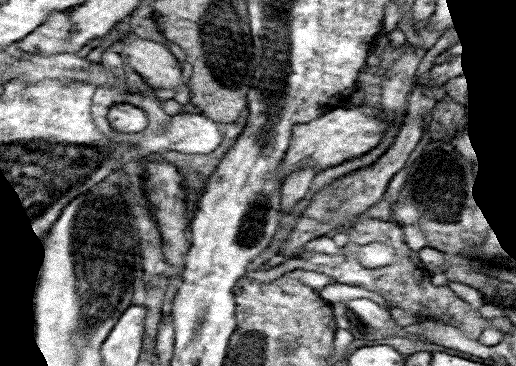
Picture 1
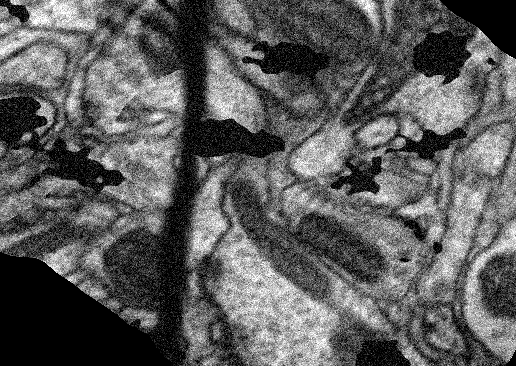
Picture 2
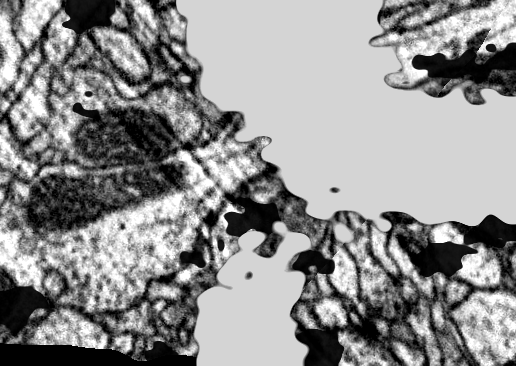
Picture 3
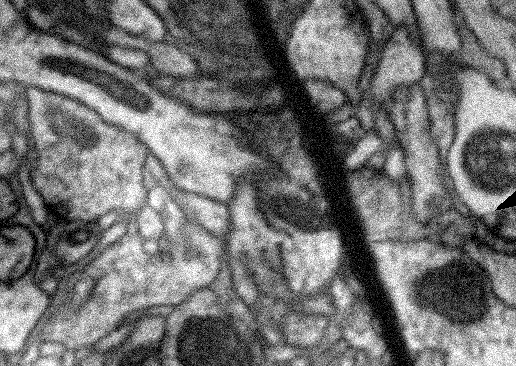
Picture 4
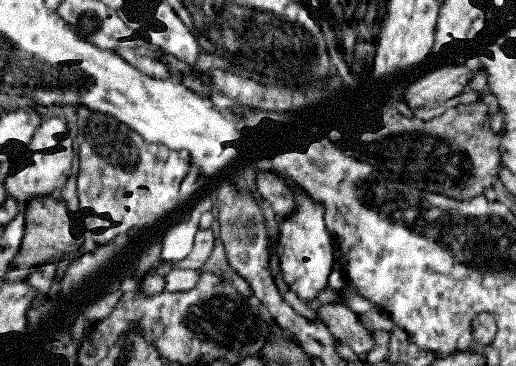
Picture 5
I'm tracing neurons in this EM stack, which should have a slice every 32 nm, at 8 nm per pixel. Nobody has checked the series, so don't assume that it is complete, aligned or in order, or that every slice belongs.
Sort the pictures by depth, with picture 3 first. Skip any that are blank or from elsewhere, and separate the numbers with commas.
3, 5, 1, 2, 4

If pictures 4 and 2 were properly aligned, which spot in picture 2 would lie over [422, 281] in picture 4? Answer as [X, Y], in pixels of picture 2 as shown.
[352, 332]

